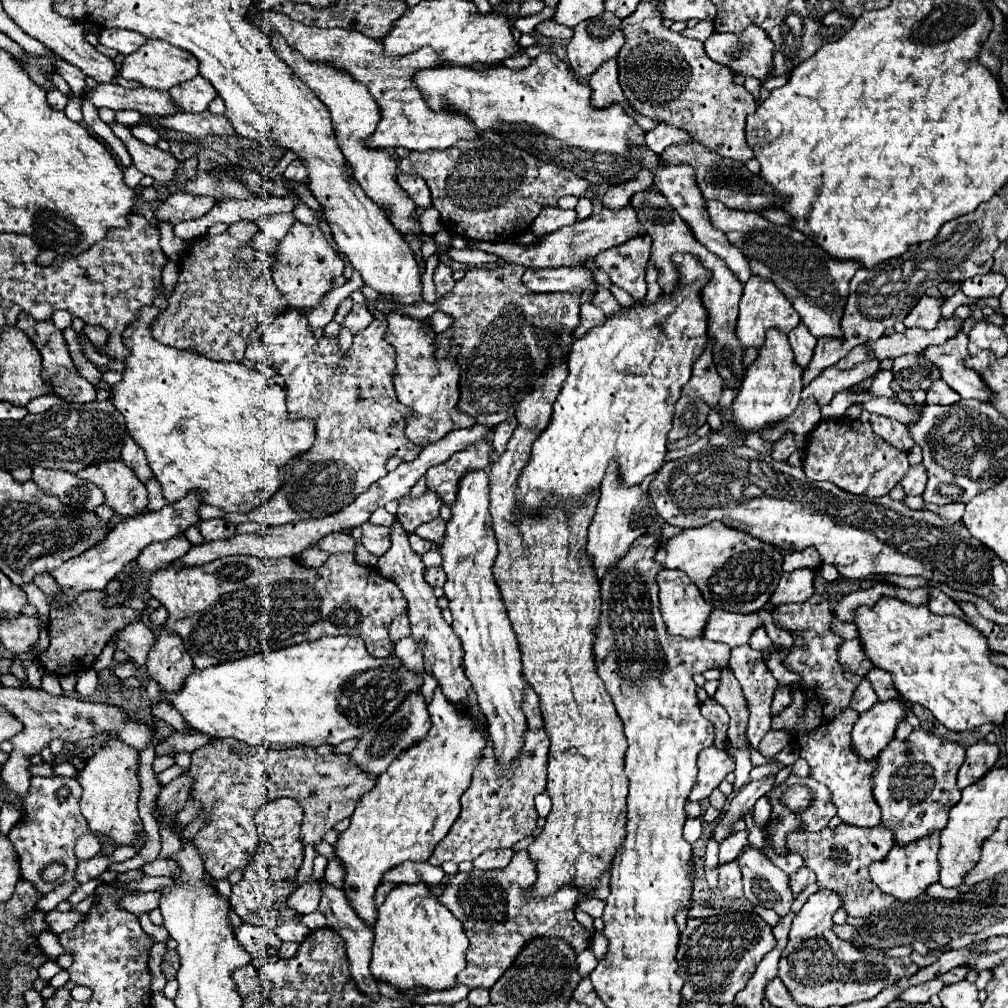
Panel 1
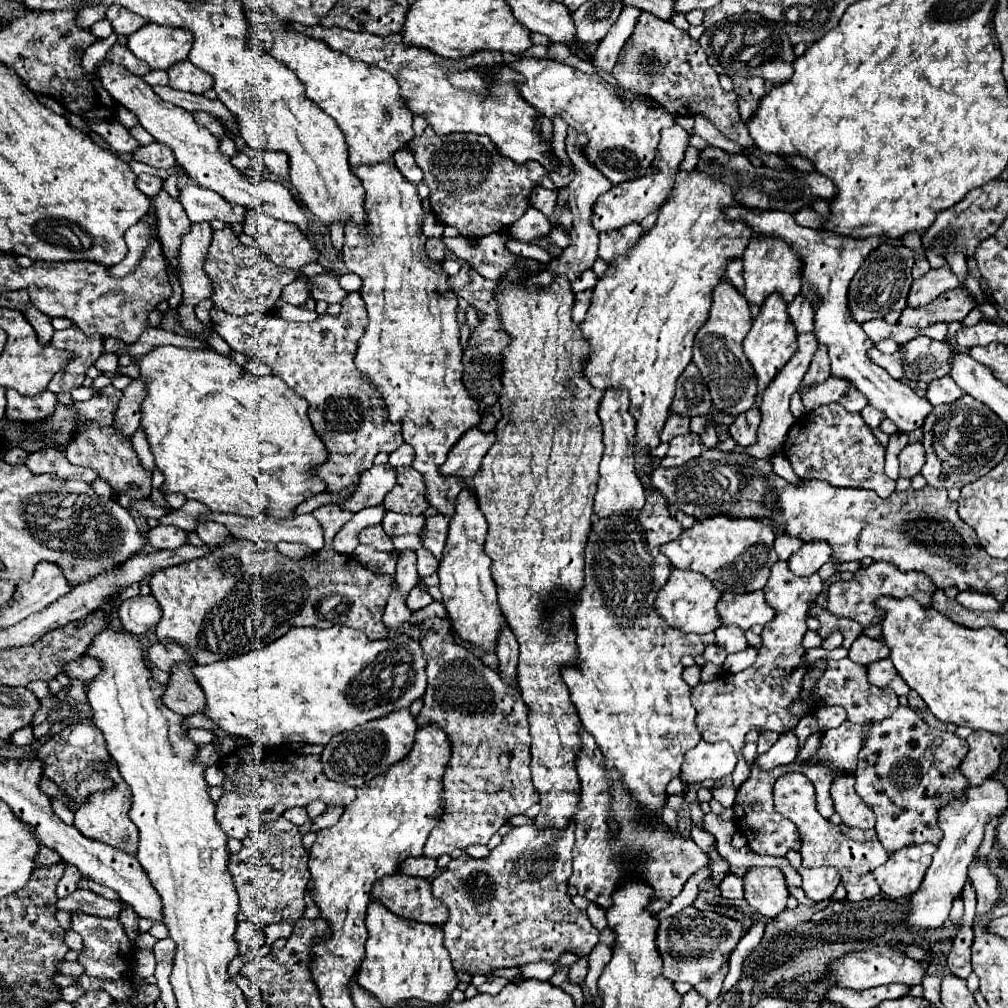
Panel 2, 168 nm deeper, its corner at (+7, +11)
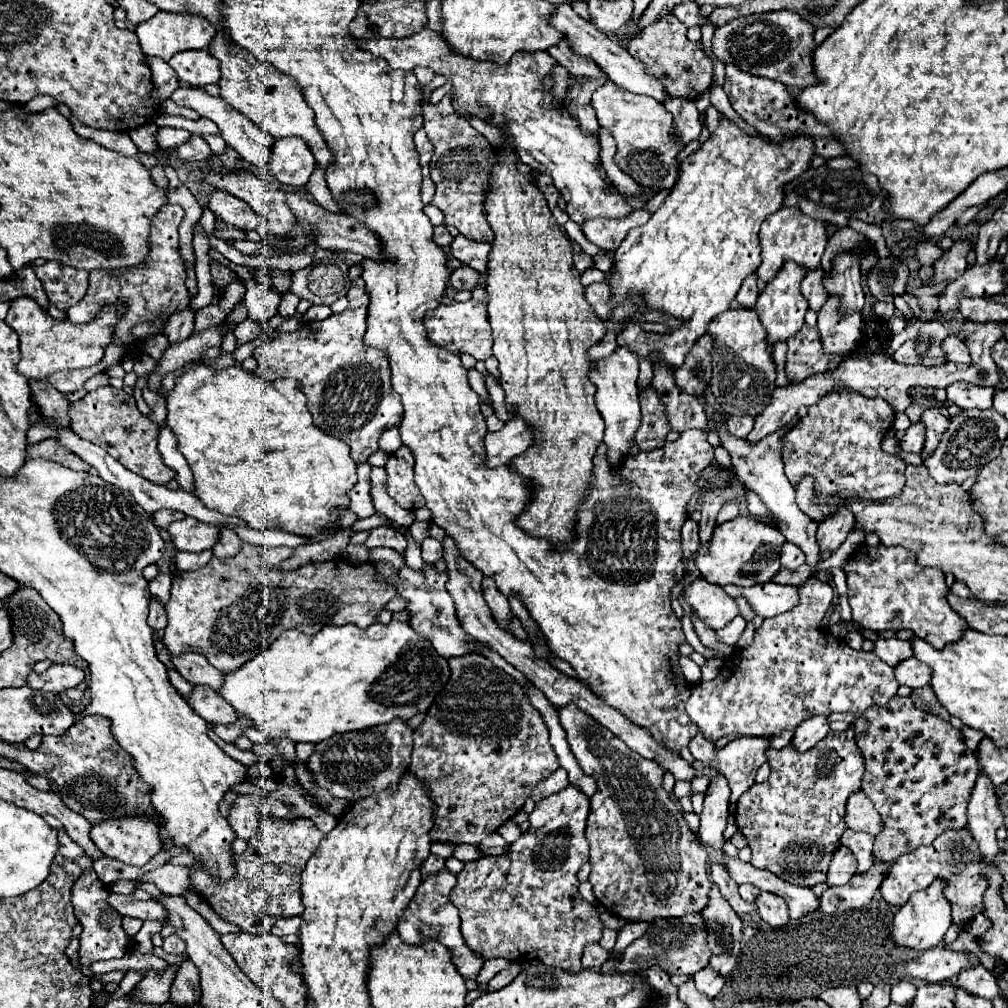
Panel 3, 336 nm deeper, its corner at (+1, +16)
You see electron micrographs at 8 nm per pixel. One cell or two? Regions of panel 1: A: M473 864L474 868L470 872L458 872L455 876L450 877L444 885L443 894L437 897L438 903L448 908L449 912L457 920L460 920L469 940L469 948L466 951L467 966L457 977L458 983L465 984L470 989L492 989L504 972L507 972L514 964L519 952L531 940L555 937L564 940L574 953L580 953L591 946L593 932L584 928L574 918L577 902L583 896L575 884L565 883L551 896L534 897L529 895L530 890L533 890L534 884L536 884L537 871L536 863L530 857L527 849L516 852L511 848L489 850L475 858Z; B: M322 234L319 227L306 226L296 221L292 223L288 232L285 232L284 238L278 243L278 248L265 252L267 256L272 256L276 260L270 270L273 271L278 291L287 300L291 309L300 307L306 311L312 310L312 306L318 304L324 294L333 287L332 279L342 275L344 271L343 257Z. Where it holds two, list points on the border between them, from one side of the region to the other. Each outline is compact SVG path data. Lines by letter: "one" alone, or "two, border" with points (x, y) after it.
A: two, border (515, 852), (507, 864), (502, 867), (493, 869), (474, 868)
B: one

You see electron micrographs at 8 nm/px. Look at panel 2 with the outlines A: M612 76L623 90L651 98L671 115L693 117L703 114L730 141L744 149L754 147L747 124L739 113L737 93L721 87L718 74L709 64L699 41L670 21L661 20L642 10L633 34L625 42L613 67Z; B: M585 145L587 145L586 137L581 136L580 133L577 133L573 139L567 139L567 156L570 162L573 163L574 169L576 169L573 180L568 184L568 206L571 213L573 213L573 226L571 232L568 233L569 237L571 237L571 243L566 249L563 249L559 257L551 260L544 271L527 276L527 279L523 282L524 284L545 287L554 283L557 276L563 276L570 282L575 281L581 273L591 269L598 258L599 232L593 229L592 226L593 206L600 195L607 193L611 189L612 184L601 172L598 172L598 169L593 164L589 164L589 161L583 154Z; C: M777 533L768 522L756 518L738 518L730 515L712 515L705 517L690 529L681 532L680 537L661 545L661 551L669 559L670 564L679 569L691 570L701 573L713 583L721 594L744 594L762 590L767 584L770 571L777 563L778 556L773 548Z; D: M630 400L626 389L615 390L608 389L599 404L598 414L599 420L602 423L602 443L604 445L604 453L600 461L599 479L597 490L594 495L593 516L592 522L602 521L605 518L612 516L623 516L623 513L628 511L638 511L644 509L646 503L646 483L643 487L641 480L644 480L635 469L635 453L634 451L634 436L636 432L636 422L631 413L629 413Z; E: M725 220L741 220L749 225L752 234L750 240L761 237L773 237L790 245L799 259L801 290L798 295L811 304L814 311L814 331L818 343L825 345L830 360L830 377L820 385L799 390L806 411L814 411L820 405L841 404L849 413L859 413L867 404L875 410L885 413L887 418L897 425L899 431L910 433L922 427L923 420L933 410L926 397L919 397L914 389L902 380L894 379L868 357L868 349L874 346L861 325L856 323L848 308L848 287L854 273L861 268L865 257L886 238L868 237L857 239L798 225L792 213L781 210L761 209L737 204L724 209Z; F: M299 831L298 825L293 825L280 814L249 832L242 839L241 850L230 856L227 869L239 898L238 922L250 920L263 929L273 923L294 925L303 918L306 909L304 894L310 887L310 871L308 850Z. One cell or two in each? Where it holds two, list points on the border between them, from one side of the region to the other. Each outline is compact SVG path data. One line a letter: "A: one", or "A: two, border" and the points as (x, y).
A: one
B: one
C: one
D: one
E: two, border (830, 377), (847, 380), (864, 396), (868, 403)
F: one

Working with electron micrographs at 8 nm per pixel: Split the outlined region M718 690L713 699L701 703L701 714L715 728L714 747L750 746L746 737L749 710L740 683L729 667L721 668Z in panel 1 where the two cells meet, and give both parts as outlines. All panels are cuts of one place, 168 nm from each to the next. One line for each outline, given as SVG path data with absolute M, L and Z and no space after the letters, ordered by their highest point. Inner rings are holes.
M729 667L721 668L718 690L713 700L723 706L729 715L727 742L730 746L750 746L746 737L749 710L740 683Z
M708 699L701 703L701 714L714 725L714 747L726 749L727 730L729 728L729 715L726 709L716 703L715 700Z

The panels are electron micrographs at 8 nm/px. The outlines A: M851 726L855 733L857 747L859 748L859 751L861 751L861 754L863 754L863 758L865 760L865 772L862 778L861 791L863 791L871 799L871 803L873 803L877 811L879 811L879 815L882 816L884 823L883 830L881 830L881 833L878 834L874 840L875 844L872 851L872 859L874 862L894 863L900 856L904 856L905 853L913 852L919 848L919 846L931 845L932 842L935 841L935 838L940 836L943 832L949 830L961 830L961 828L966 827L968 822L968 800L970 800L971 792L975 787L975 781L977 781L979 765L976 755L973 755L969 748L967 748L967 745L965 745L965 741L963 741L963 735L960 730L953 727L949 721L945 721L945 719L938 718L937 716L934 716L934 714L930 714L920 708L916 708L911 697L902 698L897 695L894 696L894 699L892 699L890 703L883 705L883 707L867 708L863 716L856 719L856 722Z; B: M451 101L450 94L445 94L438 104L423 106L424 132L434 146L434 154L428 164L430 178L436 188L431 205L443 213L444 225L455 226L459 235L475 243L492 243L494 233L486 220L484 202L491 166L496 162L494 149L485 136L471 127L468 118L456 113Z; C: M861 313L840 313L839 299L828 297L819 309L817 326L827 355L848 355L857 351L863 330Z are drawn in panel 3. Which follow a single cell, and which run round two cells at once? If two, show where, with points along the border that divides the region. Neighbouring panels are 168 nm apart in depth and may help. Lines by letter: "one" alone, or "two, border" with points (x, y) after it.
A: one
B: one
C: one

